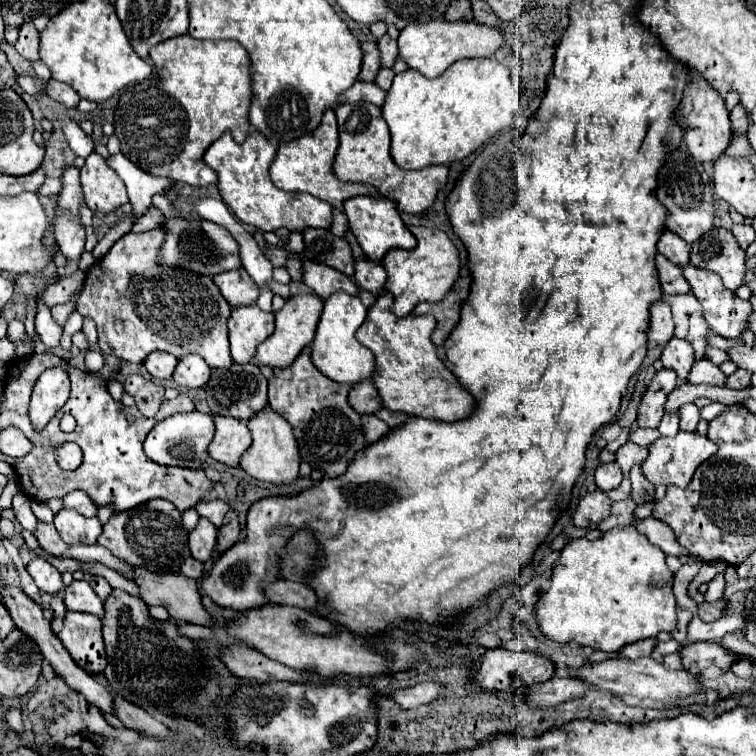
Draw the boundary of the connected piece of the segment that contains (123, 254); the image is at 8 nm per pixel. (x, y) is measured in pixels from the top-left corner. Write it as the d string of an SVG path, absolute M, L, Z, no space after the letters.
M155 228L149 232L125 234L123 238L119 238L105 254L105 258L93 264L93 268L87 272L83 292L77 300L77 312L83 318L95 320L99 334L97 344L103 354L111 354L133 364L141 364L151 352L169 352L175 358L199 354L209 368L229 368L233 364L227 338L227 320L231 316L231 306L209 276L171 270L157 262L163 236L163 228Z

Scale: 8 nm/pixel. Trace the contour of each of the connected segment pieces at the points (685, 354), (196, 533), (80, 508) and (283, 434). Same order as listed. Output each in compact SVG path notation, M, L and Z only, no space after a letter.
M671 338L663 346L661 362L665 368L673 368L681 380L687 378L695 358L693 358L693 346L685 338Z
M201 518L197 528L189 534L189 548L193 558L205 564L211 558L215 546L217 546L217 528L209 520Z
M73 490L73 492L65 494L61 500L63 500L63 508L73 508L73 510L77 510L83 516L95 516L97 514L97 506L81 490Z
M265 408L263 412L257 412L249 422L247 422L251 434L253 434L253 444L251 448L243 454L241 460L241 468L263 482L269 484L293 484L299 476L299 446L297 440L293 436L291 424L287 424L287 420L283 420L277 412L273 412L271 408Z

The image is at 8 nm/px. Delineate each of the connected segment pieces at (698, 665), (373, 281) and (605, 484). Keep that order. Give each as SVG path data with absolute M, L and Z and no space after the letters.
M693 642L687 644L679 650L679 658L681 664L689 670L703 672L709 666L719 666L719 668L729 668L737 656L731 654L729 650L725 650L723 646L715 644L715 642Z
M357 260L355 262L355 280L357 280L359 288L365 288L371 294L379 296L385 286L385 270L381 264L375 264L369 260Z
M611 462L611 464L601 464L597 470L595 470L595 484L599 490L603 492L609 492L613 488L617 488L623 480L623 472L619 468L617 462Z

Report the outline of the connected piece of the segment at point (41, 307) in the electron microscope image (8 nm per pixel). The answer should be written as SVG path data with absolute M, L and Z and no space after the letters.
M37 300L37 316L35 316L35 330L39 340L47 346L47 348L55 348L59 346L63 328L53 320L49 308L43 304L43 300Z

